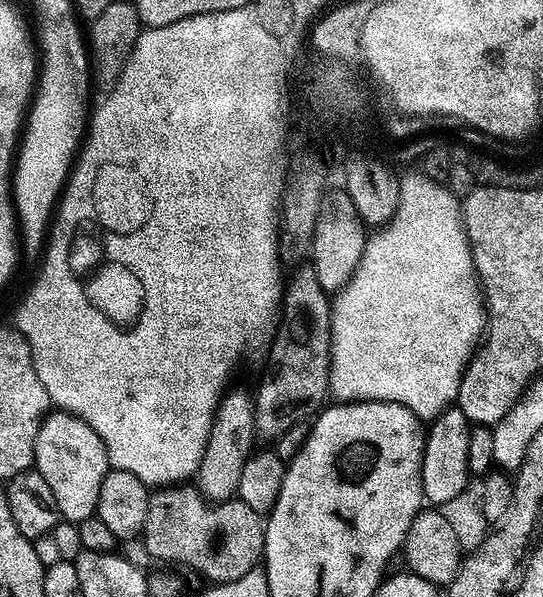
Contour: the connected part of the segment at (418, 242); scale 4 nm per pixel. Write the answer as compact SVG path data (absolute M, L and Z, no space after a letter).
M427 179L421 180L420 189L408 189L403 190L400 202L396 207L396 213L387 221L387 224L379 226L375 230L376 233L367 238L364 242L364 259L358 263L356 268L356 275L339 290L338 298L340 301L333 300L331 302L331 380L330 380L330 393L333 398L336 399L394 399L399 405L407 405L411 408L412 412L419 415L424 419L432 419L437 415L444 412L445 408L453 404L456 392L460 390L460 378L462 376L462 367L467 365L470 360L470 351L475 350L478 345L478 337L476 341L476 333L483 334L486 329L486 302L478 292L478 278L476 276L476 264L470 259L470 250L468 248L468 233L462 227L462 205L457 198L452 196L452 193L447 187L438 187L437 182L429 181Z

